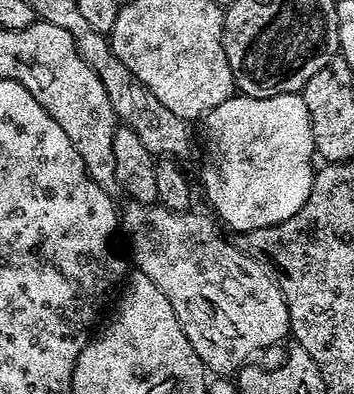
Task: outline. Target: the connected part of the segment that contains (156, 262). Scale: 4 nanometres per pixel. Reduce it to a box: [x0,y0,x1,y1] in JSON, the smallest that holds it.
[120,202,290,377]

